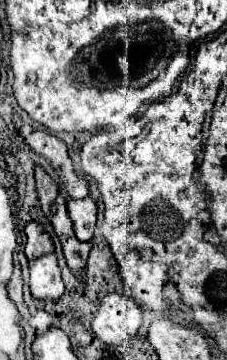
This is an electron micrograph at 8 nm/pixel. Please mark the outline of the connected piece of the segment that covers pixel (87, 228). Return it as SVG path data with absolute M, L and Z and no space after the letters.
M91 197L73 201L67 201L67 213L73 221L73 231L79 237L79 241L91 241L93 237L93 229L95 229L95 201Z

